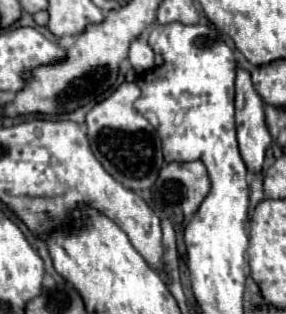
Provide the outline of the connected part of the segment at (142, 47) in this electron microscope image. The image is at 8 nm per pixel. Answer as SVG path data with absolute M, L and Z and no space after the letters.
M135 39L131 43L131 47L129 47L129 63L133 65L133 69L135 69L137 75L153 69L155 63L153 63L153 51L151 51L151 47L145 41Z

